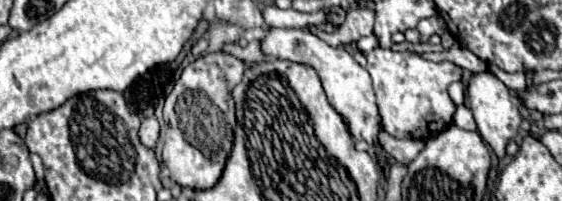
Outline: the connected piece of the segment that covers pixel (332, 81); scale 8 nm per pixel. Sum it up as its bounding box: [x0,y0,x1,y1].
[261,27,381,143]

